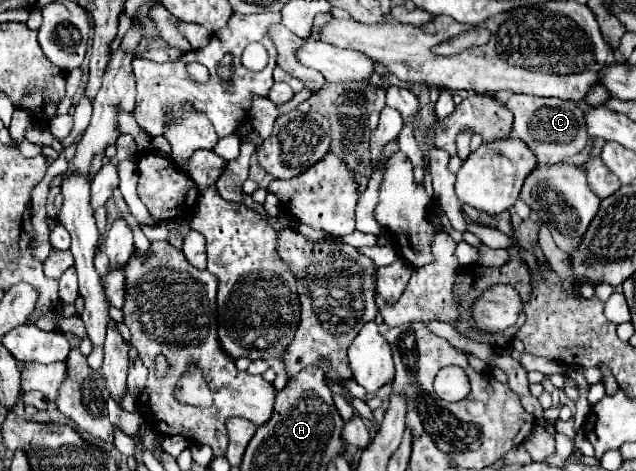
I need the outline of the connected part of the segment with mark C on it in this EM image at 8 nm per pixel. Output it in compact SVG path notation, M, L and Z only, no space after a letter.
M512 95L506 107L510 107L510 111L514 113L512 135L522 139L534 151L538 163L558 163L568 157L574 157L590 141L590 135L586 131L584 109L578 107L574 101L566 101L558 97Z

